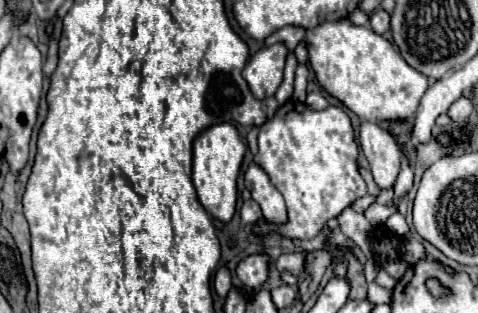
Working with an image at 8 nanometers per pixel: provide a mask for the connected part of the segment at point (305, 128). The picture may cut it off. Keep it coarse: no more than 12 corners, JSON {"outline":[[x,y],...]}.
{"outline":[[288,100],[254,164],[288,206],[258,232],[312,238],[366,196],[342,108]]}

